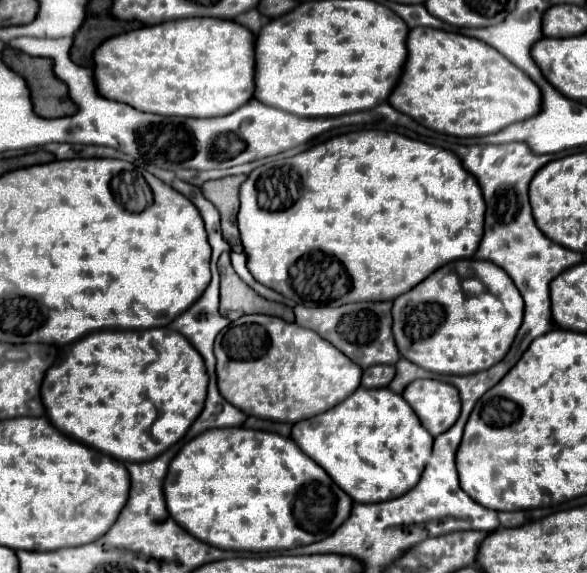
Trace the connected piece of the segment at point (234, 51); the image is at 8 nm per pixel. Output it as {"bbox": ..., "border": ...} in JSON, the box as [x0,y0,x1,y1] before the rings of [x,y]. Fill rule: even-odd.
{"bbox":[93,18,255,118],"border":[[[185,18],[185,20],[173,20],[173,22],[163,22],[151,26],[143,26],[139,30],[131,30],[119,36],[113,36],[105,40],[93,54],[93,74],[95,74],[95,88],[101,92],[103,98],[107,100],[117,100],[129,106],[135,106],[141,112],[151,112],[159,116],[187,116],[187,118],[211,118],[215,114],[229,114],[231,110],[237,110],[247,102],[247,98],[253,96],[255,92],[255,36],[241,24],[231,22],[231,20],[219,20],[219,18]]]}

